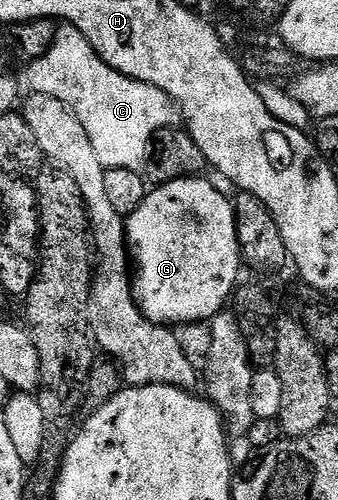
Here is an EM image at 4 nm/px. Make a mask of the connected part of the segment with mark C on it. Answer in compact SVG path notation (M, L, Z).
M61 25L57 29L57 37L51 49L43 57L32 60L33 83L36 94L55 97L71 108L77 115L78 121L83 125L89 140L91 141L97 159L101 166L126 167L132 171L141 171L143 156L147 148L153 142L153 136L157 132L170 126L169 119L175 113L174 104L165 92L150 83L141 83L138 79L132 79L126 75L120 75L111 65L102 61L101 55L91 45L91 41L78 27Z

